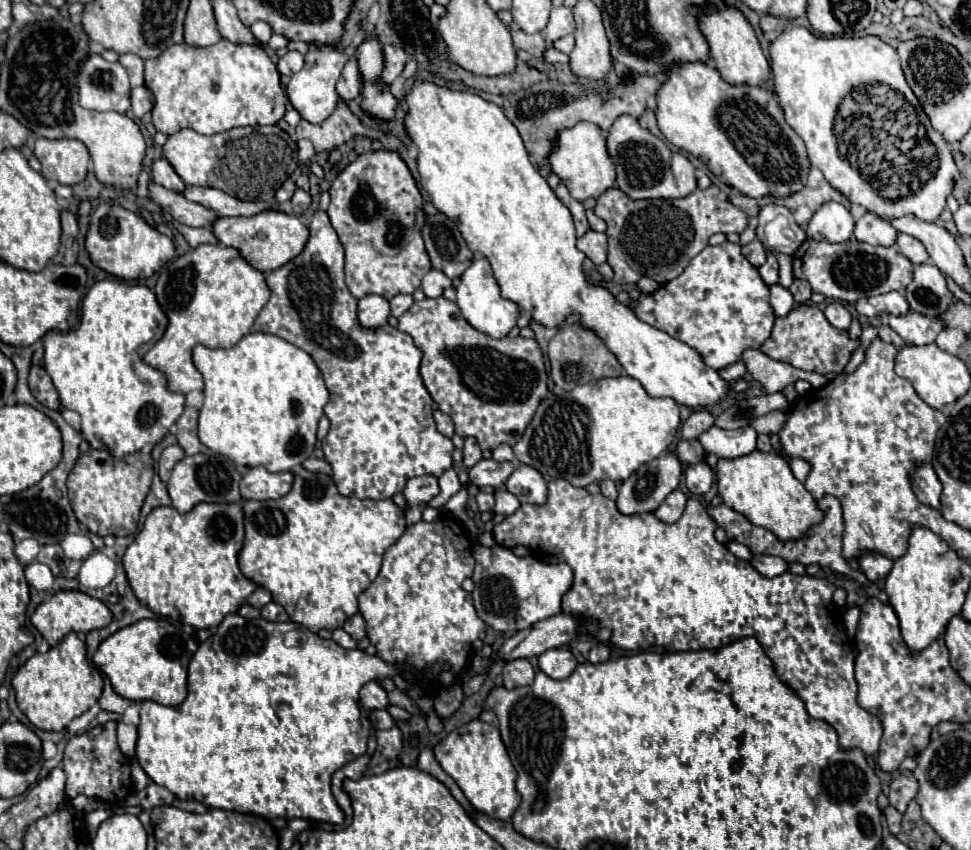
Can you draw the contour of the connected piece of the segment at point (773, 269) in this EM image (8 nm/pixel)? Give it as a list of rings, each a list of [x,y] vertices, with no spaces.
[[[768,254],[766,264],[760,266],[758,272],[760,272],[762,280],[764,280],[768,286],[778,284],[778,260],[776,260],[776,256],[774,256],[774,254]]]

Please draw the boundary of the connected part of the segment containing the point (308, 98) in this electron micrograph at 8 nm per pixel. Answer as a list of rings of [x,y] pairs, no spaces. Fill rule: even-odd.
[[[310,46],[308,54],[306,54],[306,62],[304,68],[300,72],[296,72],[290,80],[290,84],[286,86],[286,94],[290,104],[298,110],[298,114],[308,120],[308,122],[324,122],[332,112],[338,98],[336,92],[336,82],[342,74],[342,54],[334,48],[318,48],[318,46]]]

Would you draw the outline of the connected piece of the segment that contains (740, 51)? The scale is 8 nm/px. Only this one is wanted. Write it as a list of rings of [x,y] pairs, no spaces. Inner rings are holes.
[[[724,8],[724,10],[712,10],[706,16],[700,16],[700,28],[710,44],[712,62],[716,70],[722,74],[722,78],[734,86],[762,86],[770,80],[770,64],[760,48],[760,42],[750,26],[750,22],[742,16],[736,8]]]

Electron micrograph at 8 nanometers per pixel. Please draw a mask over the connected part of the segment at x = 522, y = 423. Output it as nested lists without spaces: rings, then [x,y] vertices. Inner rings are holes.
[[[424,298],[414,302],[402,318],[398,318],[398,330],[412,336],[414,344],[422,350],[424,358],[420,364],[420,376],[430,392],[432,400],[438,404],[442,412],[446,412],[456,428],[456,434],[466,438],[472,436],[478,440],[482,450],[494,450],[500,444],[514,446],[518,438],[522,438],[530,418],[534,418],[534,410],[548,394],[548,376],[544,368],[544,356],[536,340],[532,338],[502,338],[494,340],[476,328],[472,328],[458,306],[446,298]]]

